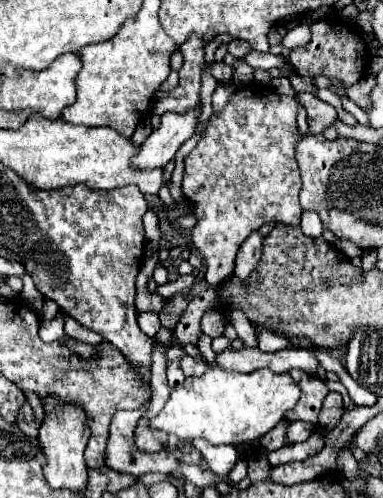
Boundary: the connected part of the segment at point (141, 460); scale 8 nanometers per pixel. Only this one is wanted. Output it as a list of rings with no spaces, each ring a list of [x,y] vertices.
[[[148,404],[126,414],[114,414],[110,426],[110,438],[106,446],[106,466],[116,472],[126,472],[132,476],[142,476],[146,472],[176,474],[178,460],[167,450],[160,452],[140,452],[135,446],[134,431],[138,420],[146,414]]]

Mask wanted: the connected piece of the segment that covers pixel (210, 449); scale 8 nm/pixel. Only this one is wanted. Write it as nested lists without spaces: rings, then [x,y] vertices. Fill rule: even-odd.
[[[192,440],[192,444],[204,456],[210,470],[218,476],[228,476],[238,460],[238,452],[232,446],[216,446],[208,440]]]

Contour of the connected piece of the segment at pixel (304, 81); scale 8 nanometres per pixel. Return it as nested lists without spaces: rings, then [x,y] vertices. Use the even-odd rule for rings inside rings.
[[[294,74],[294,76],[290,78],[290,84],[292,84],[292,88],[294,88],[298,94],[300,94],[300,92],[312,92],[312,94],[316,92],[316,86],[312,84],[310,78],[302,78],[302,76],[296,76],[296,74]]]

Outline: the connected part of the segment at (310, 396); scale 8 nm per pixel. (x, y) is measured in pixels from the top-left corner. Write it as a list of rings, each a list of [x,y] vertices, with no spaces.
[[[290,370],[290,376],[300,386],[302,396],[300,396],[298,404],[290,412],[286,412],[286,418],[316,424],[322,402],[330,390],[326,388],[326,384],[320,378],[310,378],[304,370]]]

